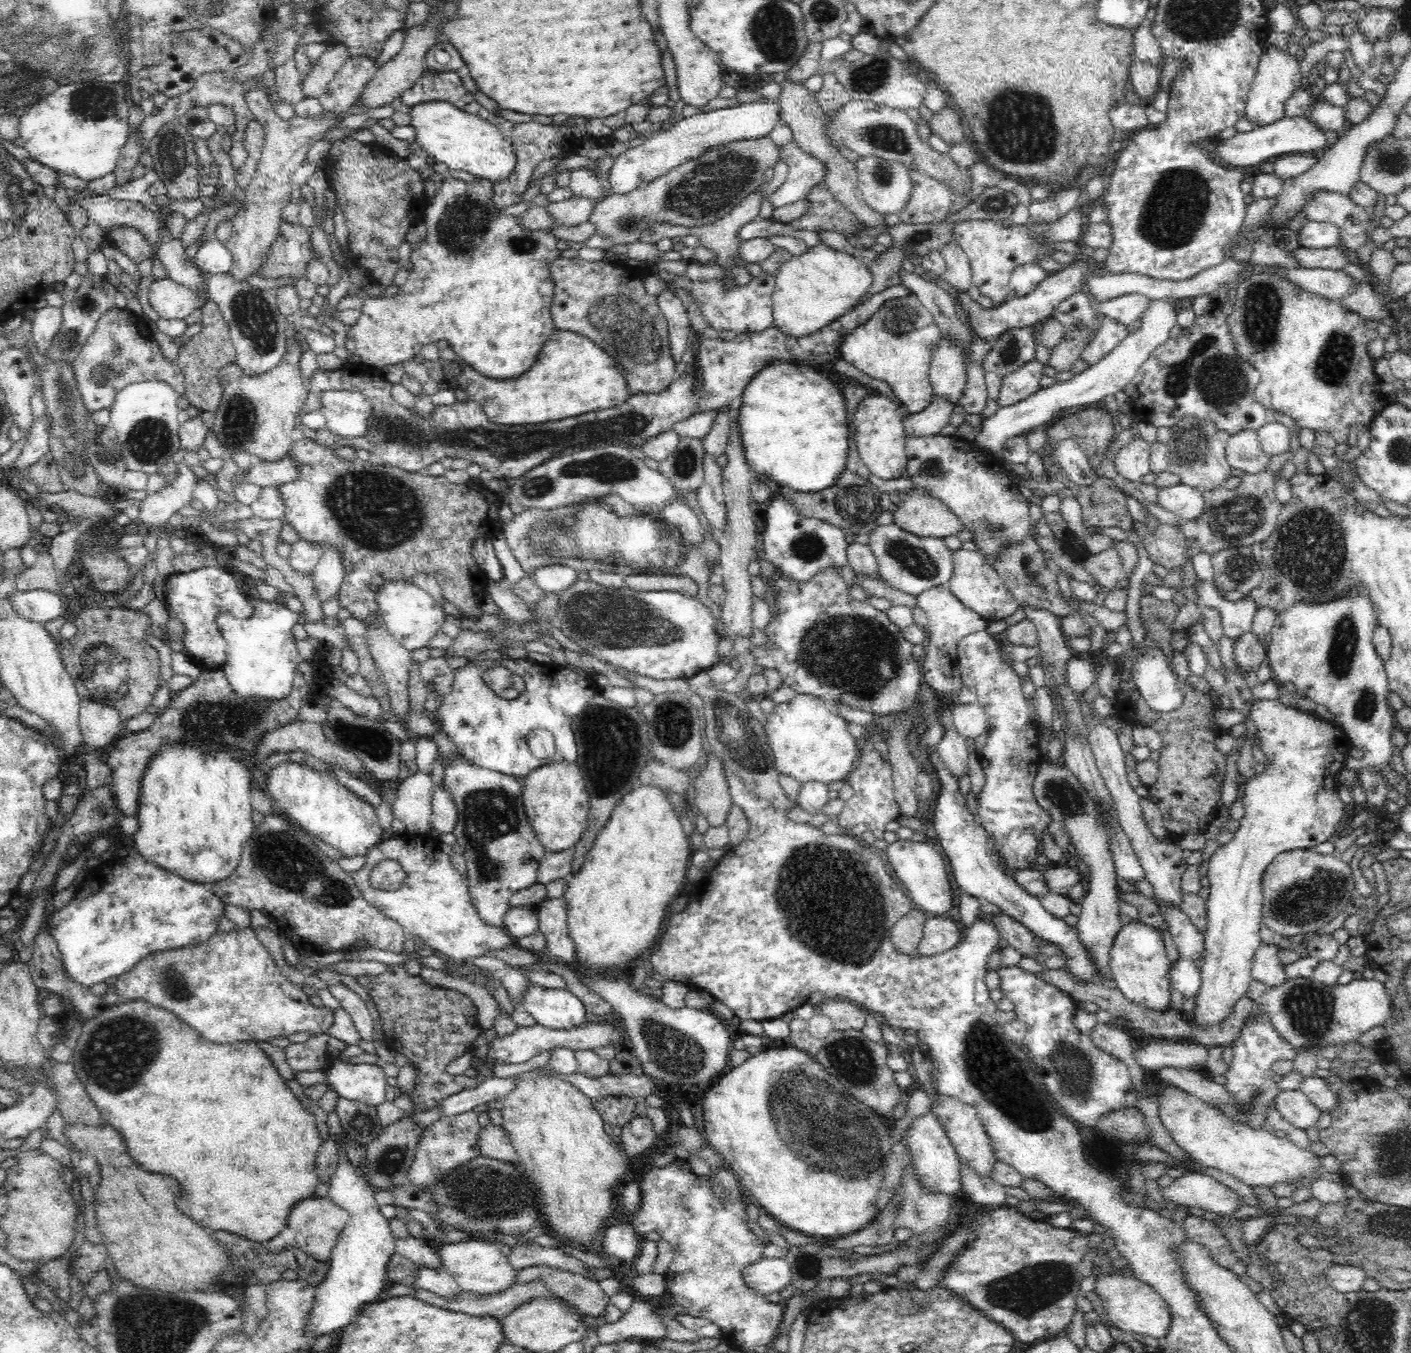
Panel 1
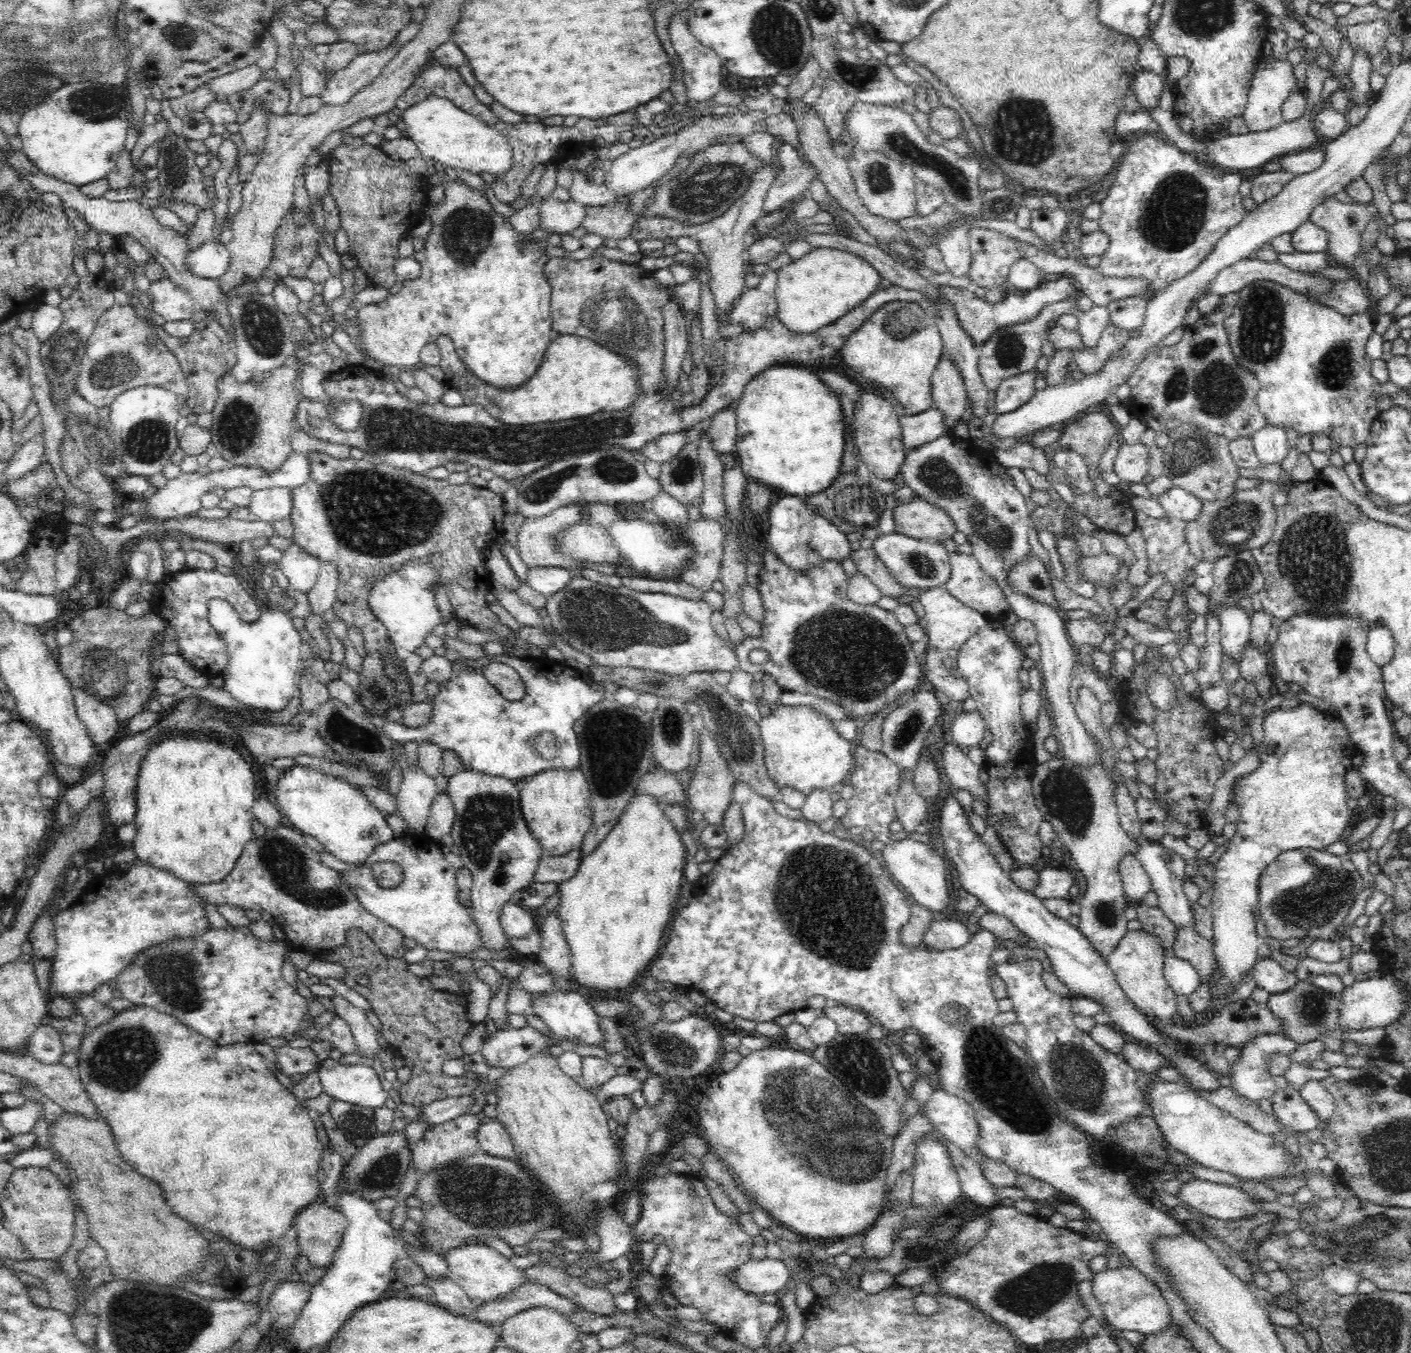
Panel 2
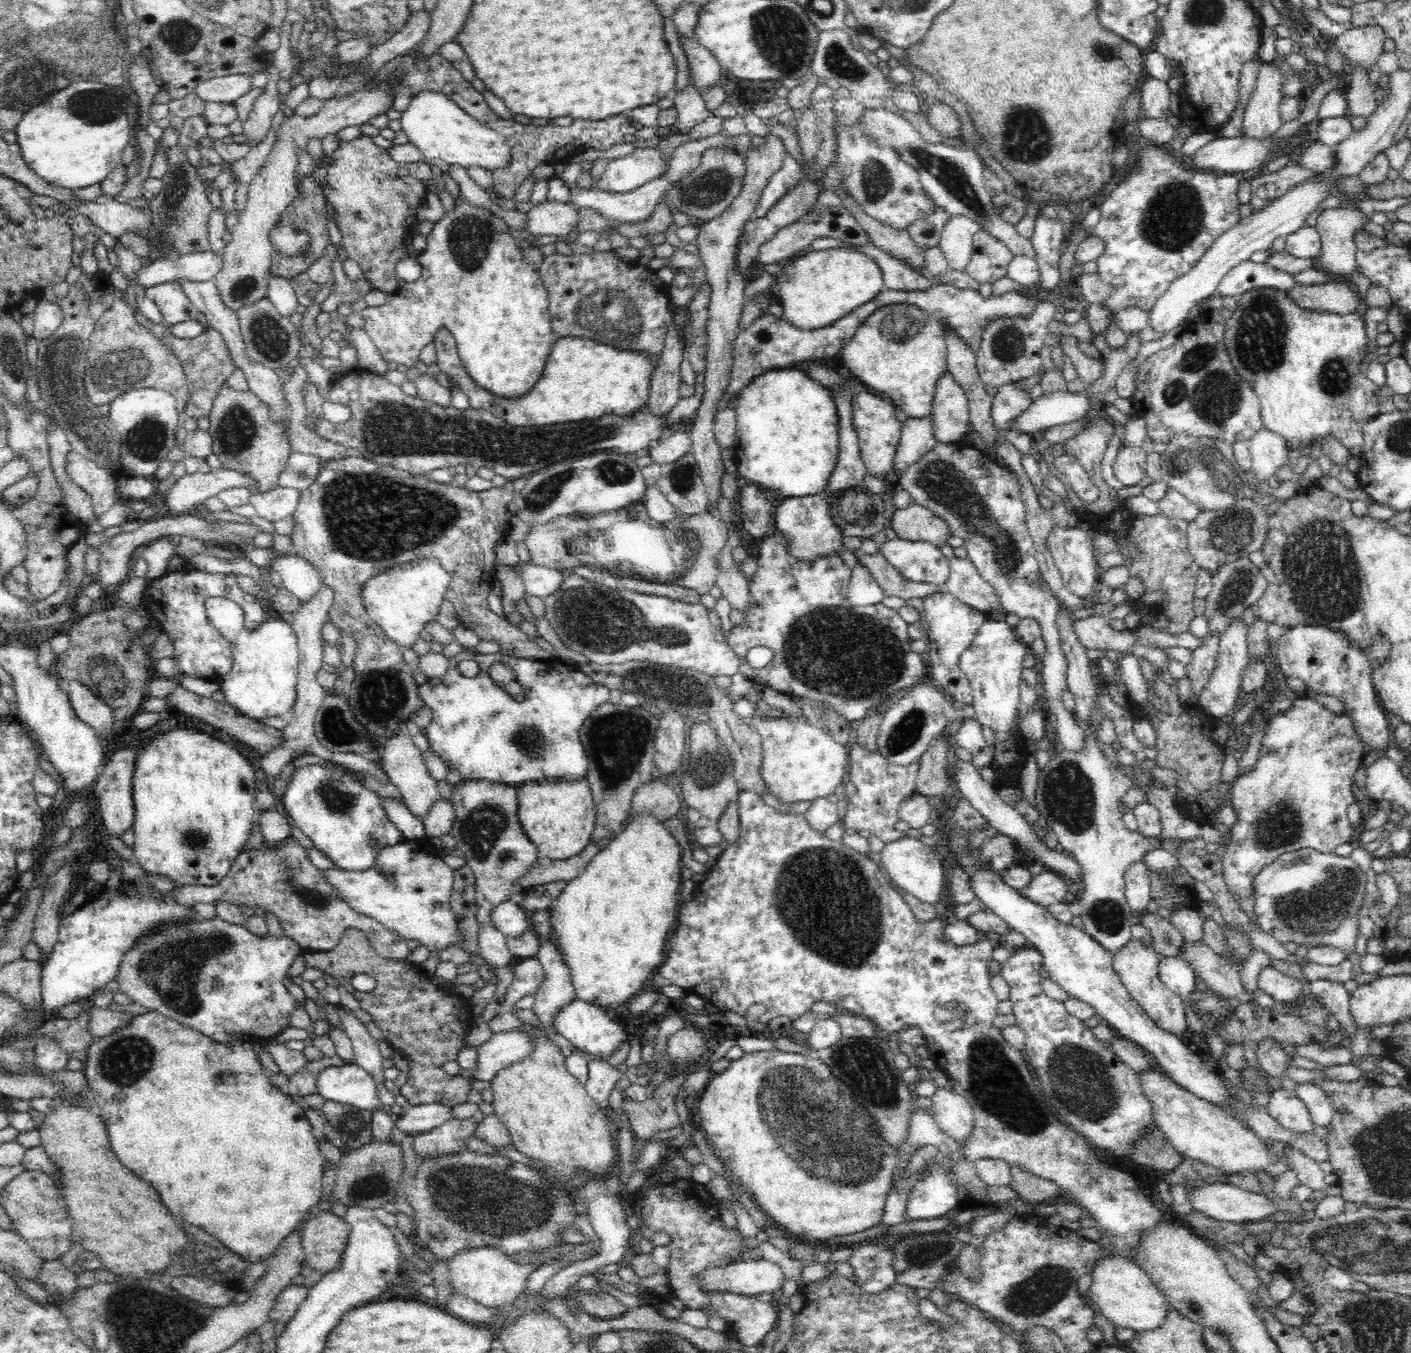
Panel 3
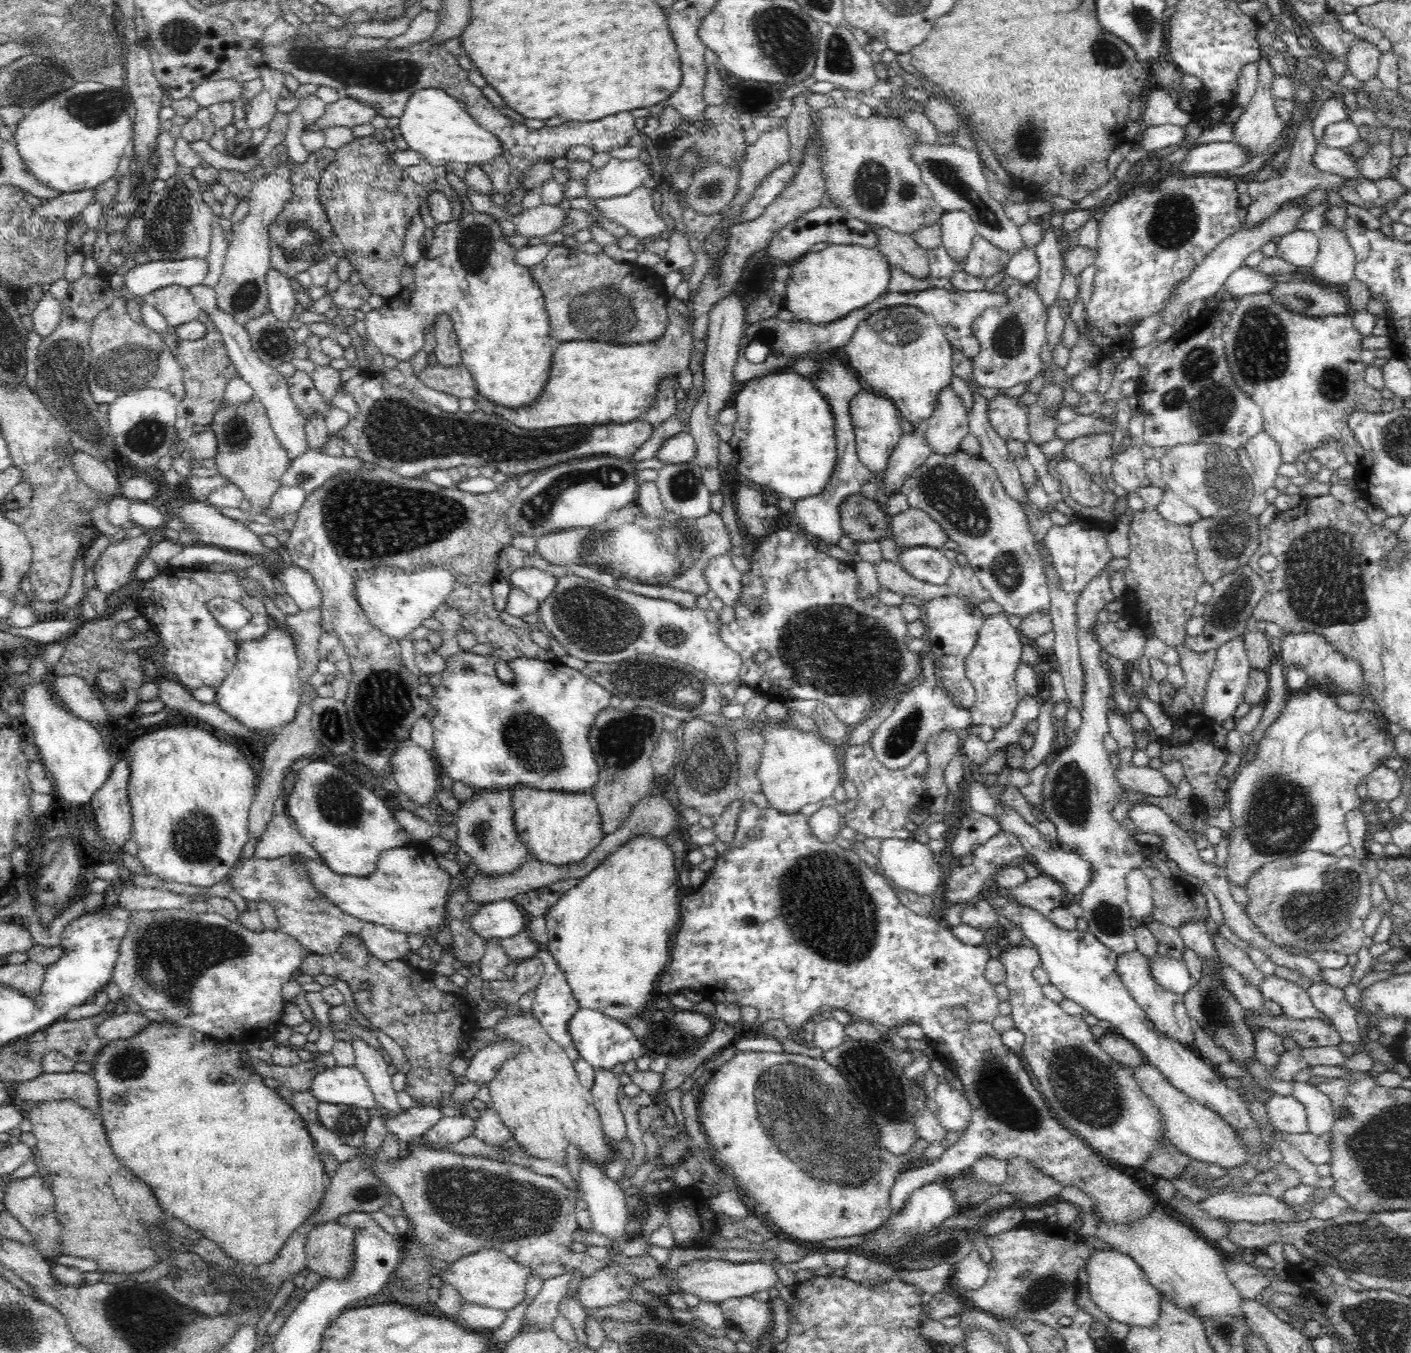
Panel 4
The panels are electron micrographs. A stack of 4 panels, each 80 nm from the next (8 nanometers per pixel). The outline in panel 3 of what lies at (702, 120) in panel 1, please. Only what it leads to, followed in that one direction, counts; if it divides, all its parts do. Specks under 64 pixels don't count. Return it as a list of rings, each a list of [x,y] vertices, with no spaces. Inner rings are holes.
[[[635,148],[625,157],[610,160],[593,186],[612,194],[624,194],[662,176],[664,170],[666,162],[660,148]]]

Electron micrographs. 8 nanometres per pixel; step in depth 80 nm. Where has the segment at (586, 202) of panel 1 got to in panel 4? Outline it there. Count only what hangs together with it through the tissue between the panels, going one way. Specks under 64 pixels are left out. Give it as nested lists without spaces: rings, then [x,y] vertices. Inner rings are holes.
[[[540,203],[535,208],[526,209],[512,220],[516,235],[544,237],[560,231],[566,220],[567,210],[560,205]]]

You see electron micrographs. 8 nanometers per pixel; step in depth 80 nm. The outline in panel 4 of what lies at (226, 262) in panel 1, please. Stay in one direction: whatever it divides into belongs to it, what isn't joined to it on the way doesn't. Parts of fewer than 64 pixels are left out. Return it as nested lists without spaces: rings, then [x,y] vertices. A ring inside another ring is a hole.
[[[186,258],[186,260],[156,260],[148,262],[147,264],[140,264],[125,274],[125,289],[122,289],[121,291],[114,290],[114,298],[124,297],[124,299],[128,300],[125,297],[126,294],[143,297],[145,294],[150,294],[150,292],[154,292],[159,288],[166,288],[166,286],[172,285],[191,288],[191,286],[202,284],[202,282],[204,282],[204,278],[206,278],[206,274],[208,274],[208,271],[209,263],[207,259],[195,260],[194,258]]]

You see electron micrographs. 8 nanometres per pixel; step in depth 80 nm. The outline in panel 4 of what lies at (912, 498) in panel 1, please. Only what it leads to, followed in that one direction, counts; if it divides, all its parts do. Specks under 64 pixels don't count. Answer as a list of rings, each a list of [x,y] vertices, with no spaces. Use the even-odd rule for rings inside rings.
[[[914,507],[894,515],[889,530],[900,547],[927,546],[943,549],[944,543],[949,540],[940,524],[920,508]]]

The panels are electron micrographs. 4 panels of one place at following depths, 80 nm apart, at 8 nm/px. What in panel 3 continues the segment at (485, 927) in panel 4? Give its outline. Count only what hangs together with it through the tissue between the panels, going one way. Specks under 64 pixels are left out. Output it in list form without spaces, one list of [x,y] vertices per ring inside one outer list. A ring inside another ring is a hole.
[[[509,900],[492,908],[490,917],[492,917],[492,925],[507,938],[522,937],[524,932],[531,930],[528,914],[520,905]]]

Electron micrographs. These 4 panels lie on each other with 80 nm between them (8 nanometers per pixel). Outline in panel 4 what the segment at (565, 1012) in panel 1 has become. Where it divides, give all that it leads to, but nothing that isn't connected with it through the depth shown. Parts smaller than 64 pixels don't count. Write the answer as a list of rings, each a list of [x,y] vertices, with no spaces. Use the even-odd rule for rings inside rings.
[[[578,1008],[572,1022],[568,1023],[567,1029],[572,1037],[574,1048],[579,1055],[595,1070],[608,1070],[612,1072],[614,1067],[629,1060],[640,1058],[645,1052],[654,1055],[652,1041],[647,1038],[642,1043],[636,1039],[634,1031],[630,1027],[617,1022],[614,1018],[602,1015],[598,1010]]]

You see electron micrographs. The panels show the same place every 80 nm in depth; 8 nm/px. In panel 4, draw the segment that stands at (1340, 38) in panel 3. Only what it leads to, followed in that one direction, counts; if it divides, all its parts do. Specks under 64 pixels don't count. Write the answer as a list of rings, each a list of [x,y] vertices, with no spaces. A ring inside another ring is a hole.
[[[1360,38],[1352,50],[1348,52],[1346,63],[1350,72],[1362,82],[1370,80],[1370,78],[1377,76],[1379,59],[1382,52],[1370,44],[1368,40]]]

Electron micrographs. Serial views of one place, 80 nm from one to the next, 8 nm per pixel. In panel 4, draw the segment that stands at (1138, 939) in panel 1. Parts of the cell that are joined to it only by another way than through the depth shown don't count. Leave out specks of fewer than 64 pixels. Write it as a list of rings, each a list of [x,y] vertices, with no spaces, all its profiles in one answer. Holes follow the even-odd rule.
[[[1128,952],[1118,958],[1116,966],[1120,981],[1125,985],[1128,993],[1134,998],[1134,1001],[1142,1008],[1147,1015],[1147,1019],[1154,1024],[1158,1031],[1170,1036],[1182,1043],[1184,1047],[1194,1043],[1194,1027],[1190,1016],[1187,1014],[1182,995],[1176,995],[1167,992],[1161,988],[1154,978],[1151,977],[1150,958],[1146,958],[1138,952]]]

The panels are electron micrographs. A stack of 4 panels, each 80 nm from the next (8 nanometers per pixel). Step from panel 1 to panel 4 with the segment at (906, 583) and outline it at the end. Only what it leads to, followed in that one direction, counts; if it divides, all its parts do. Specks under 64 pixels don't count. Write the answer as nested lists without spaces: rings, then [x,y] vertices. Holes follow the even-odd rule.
[[[897,546],[898,564],[915,579],[943,586],[948,583],[954,561],[948,560],[943,549],[917,546],[912,548]]]

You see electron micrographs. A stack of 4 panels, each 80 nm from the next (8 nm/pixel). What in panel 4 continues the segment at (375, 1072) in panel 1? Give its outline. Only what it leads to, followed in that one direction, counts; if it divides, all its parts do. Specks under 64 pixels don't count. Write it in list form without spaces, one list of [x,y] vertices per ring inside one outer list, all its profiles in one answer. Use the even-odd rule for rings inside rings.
[[[334,1066],[320,1072],[310,1091],[319,1103],[347,1104],[375,1112],[376,1099],[368,1080],[356,1066]]]

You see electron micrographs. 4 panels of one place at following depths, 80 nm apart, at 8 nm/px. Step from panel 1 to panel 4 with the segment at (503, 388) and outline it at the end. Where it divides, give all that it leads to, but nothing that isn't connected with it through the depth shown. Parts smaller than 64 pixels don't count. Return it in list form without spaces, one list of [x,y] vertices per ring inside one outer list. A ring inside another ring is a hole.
[[[676,296],[667,302],[668,324],[666,330],[658,340],[646,344],[608,344],[593,340],[569,340],[559,343],[552,356],[550,378],[546,382],[544,392],[528,406],[520,408],[500,407],[488,399],[476,396],[475,401],[480,411],[486,414],[494,413],[504,420],[526,430],[558,428],[558,426],[572,426],[572,424],[606,424],[629,423],[642,418],[647,408],[654,404],[658,392],[658,385],[666,377],[678,377],[678,373],[688,368],[693,349],[691,335],[691,309],[687,300]],[[446,314],[438,316],[434,329],[437,342],[435,348],[437,364],[448,367],[461,364],[461,348],[459,347],[458,335],[449,316]]]

